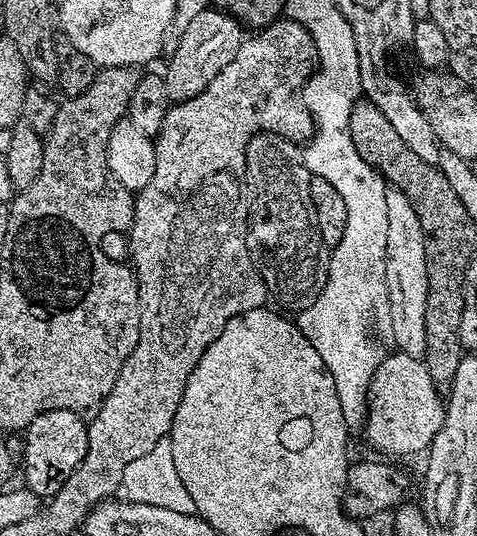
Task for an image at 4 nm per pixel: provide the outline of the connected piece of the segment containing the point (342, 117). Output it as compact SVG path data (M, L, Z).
M345 35L345 39L321 39L317 66L303 88L303 105L313 118L314 130L304 144L303 162L310 176L318 175L323 181L331 181L339 197L343 197L343 205L347 205L347 225L343 229L343 241L331 249L323 293L319 293L319 297L296 316L295 322L303 337L315 345L315 353L323 357L323 365L327 365L327 373L331 373L331 381L335 381L343 421L350 432L357 433L364 428L365 414L369 412L371 377L383 358L383 350L369 326L373 323L377 302L382 302L385 293L387 184L374 167L359 157L359 149L355 149L351 141L351 109L363 95L361 77L329 75L329 55L325 55L325 47L335 45L355 45L355 37L349 39L349 35Z

